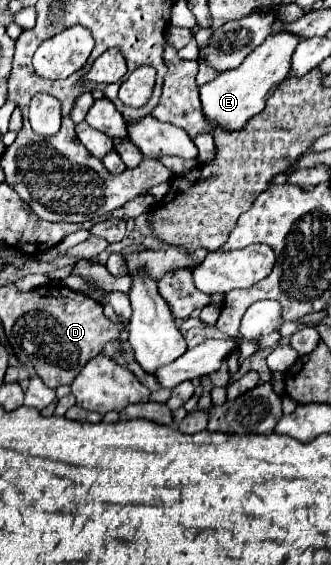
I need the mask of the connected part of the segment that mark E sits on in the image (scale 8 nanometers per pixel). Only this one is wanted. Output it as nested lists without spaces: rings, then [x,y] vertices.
[[[272,32],[254,52],[250,52],[250,56],[246,56],[246,60],[238,68],[222,72],[216,80],[200,86],[204,114],[210,120],[214,120],[216,126],[240,130],[246,124],[246,120],[264,110],[264,104],[274,92],[274,88],[278,88],[278,84],[290,74],[290,60],[298,44],[298,36],[290,32]]]

